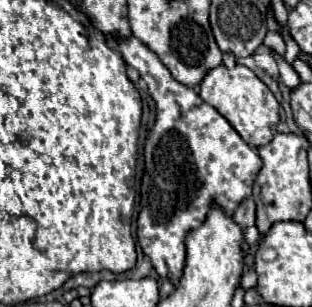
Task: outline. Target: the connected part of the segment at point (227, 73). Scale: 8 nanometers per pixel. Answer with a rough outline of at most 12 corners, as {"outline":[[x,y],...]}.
{"outline":[[224,64],[200,84],[252,148],[268,144],[280,104],[246,66]]}

